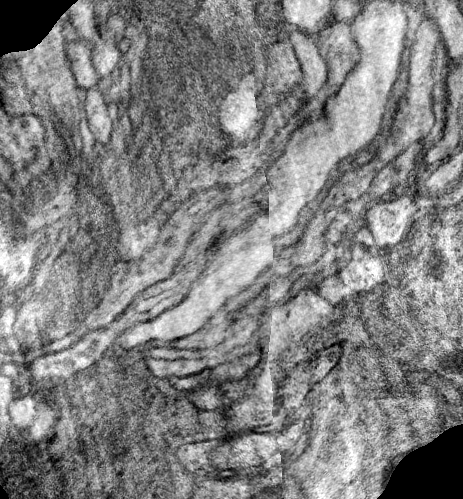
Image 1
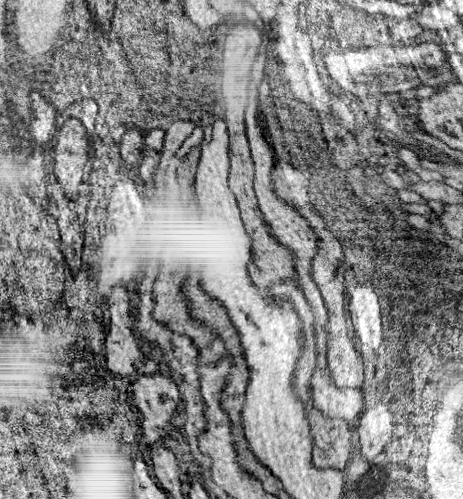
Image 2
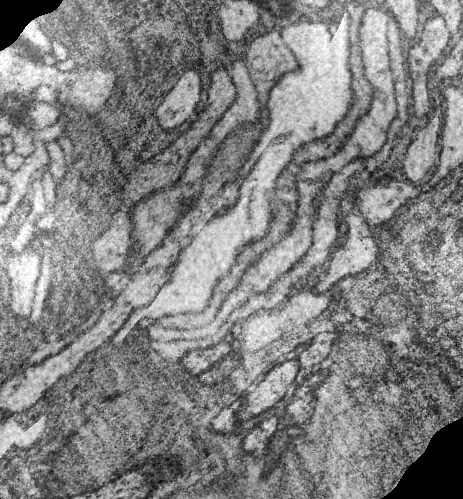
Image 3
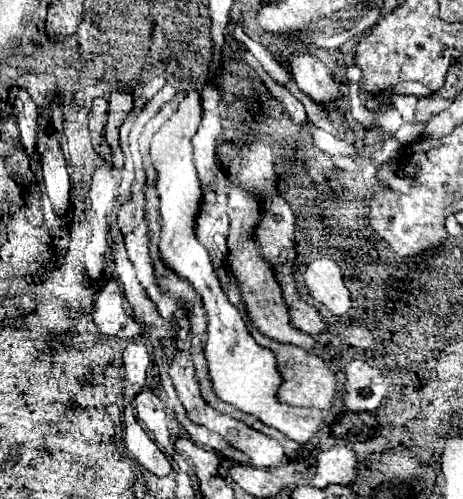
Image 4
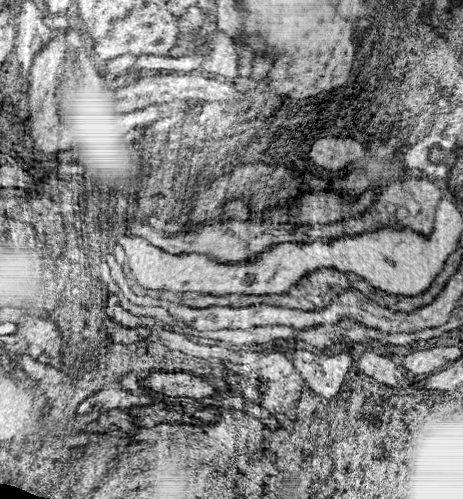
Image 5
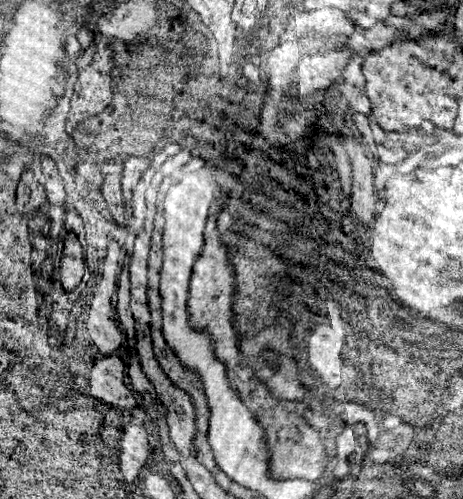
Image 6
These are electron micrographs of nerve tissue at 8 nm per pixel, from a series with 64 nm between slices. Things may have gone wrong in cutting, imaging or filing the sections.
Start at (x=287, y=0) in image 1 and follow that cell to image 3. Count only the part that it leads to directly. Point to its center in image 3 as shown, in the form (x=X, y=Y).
(x=236, y=19)

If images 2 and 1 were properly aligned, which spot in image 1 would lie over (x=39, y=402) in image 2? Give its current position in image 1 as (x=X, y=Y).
(x=452, y=319)

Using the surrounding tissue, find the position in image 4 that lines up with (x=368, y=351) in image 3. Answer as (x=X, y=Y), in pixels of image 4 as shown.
(x=33, y=265)

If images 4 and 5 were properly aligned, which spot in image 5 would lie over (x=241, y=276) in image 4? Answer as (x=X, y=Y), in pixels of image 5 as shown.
(x=299, y=213)

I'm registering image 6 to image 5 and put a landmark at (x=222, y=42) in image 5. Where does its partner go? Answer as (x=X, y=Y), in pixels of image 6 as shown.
(x=409, y=163)

